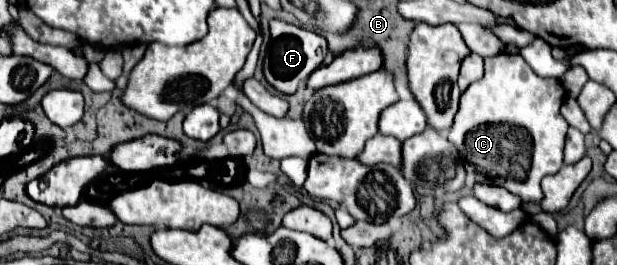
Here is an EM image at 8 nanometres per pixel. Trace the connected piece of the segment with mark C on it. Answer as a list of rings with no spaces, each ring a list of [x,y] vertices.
[[[500,52],[492,58],[484,58],[486,72],[482,80],[472,82],[460,96],[460,110],[450,128],[448,140],[458,148],[466,172],[480,184],[494,184],[520,196],[524,202],[538,204],[542,200],[540,180],[546,174],[554,174],[562,168],[564,138],[568,122],[560,114],[560,106],[566,92],[558,78],[538,76],[520,54]]]

